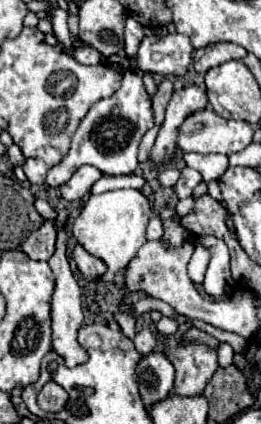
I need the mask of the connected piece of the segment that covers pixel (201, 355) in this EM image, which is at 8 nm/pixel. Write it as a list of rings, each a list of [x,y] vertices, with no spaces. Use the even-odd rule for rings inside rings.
[[[183,341],[177,345],[173,355],[175,365],[175,387],[179,395],[199,395],[203,393],[207,381],[217,369],[217,349],[211,345],[199,345],[197,341]]]

